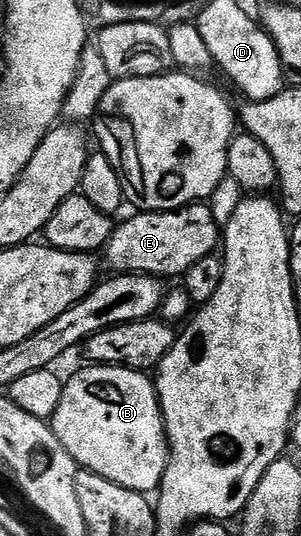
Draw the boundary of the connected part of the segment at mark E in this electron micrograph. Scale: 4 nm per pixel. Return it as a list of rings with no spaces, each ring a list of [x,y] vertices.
[[[207,203],[188,204],[173,212],[141,212],[125,224],[117,223],[108,239],[106,253],[113,273],[136,273],[159,278],[183,277],[202,258],[213,255],[222,240],[221,225],[216,223]]]

